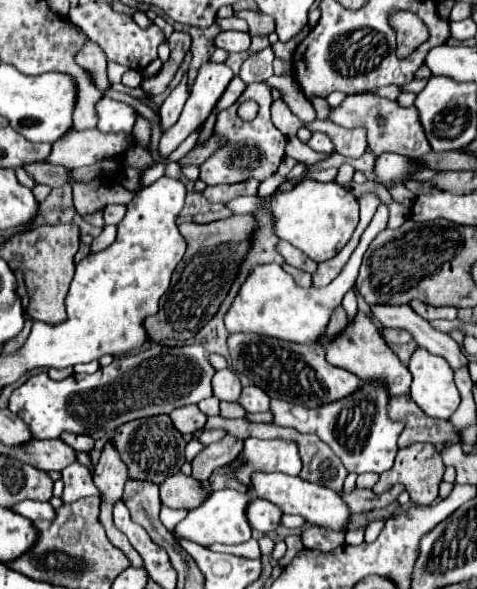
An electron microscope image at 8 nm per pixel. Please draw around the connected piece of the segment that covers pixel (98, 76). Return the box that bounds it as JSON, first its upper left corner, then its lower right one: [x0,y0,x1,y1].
[75,37,109,91]

